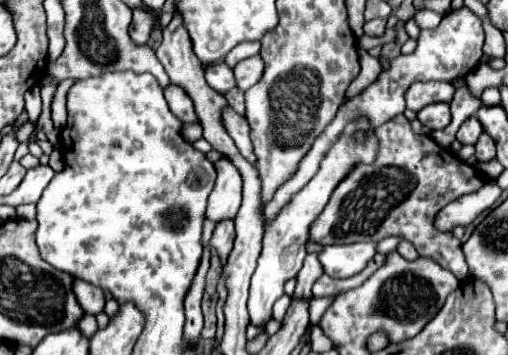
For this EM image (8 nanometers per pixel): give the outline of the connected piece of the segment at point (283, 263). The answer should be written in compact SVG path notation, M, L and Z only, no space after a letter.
M355 121L351 125L347 125L347 129L343 131L343 135L339 137L339 141L329 149L327 157L323 159L317 175L291 199L291 203L277 215L277 219L269 225L265 225L265 235L263 235L263 251L259 255L257 261L257 269L251 277L251 289L249 289L249 317L251 317L251 325L259 327L261 333L265 333L267 321L273 317L271 315L271 307L273 303L283 295L283 283L287 279L297 277L303 259L307 255L305 251L305 243L309 239L309 227L315 221L315 217L323 211L325 203L329 201L331 191L337 187L337 183L357 165L357 163L369 163L375 159L375 137L369 137L367 143L357 143L353 139L355 131L365 131L367 135L371 133L371 125L367 121Z

